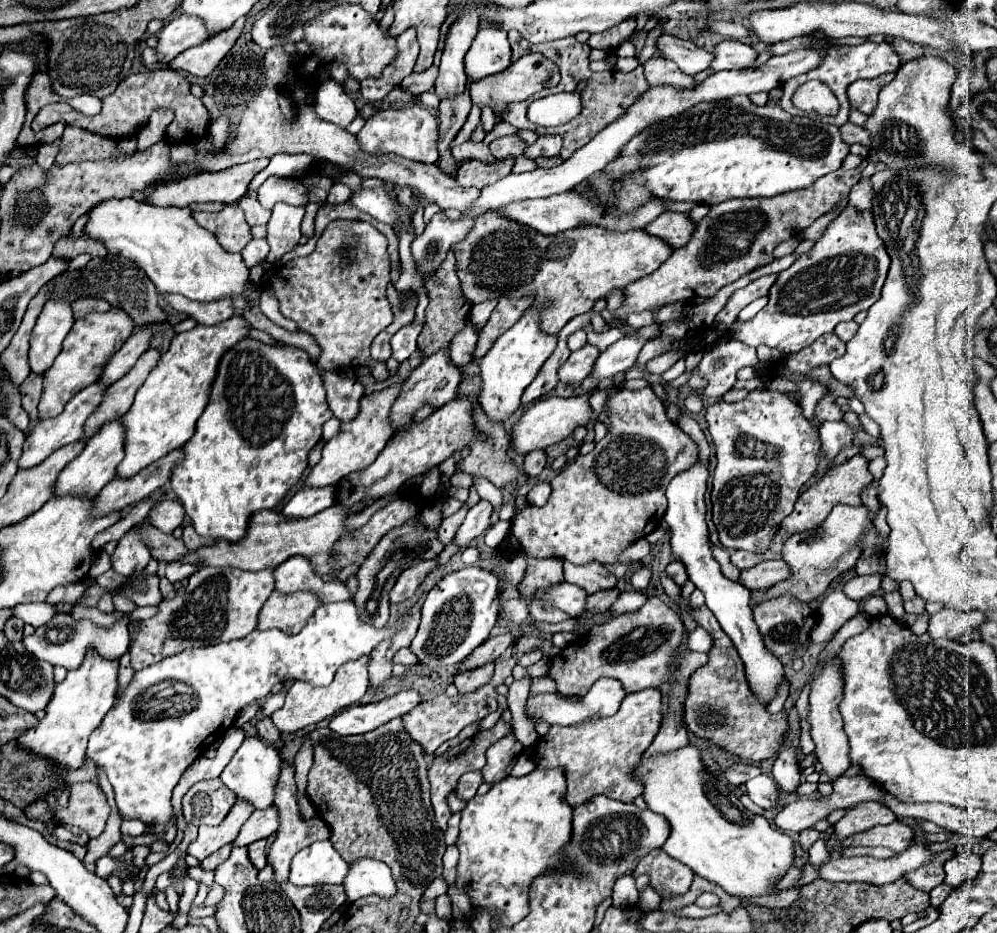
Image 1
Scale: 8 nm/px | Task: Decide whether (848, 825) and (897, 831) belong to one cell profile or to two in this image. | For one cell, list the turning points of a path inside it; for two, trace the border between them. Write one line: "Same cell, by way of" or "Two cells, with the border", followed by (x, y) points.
Two cells, with the border (840, 840), (846, 839), (855, 833), (871, 829), (871, 827), (888, 825), (898, 820)

